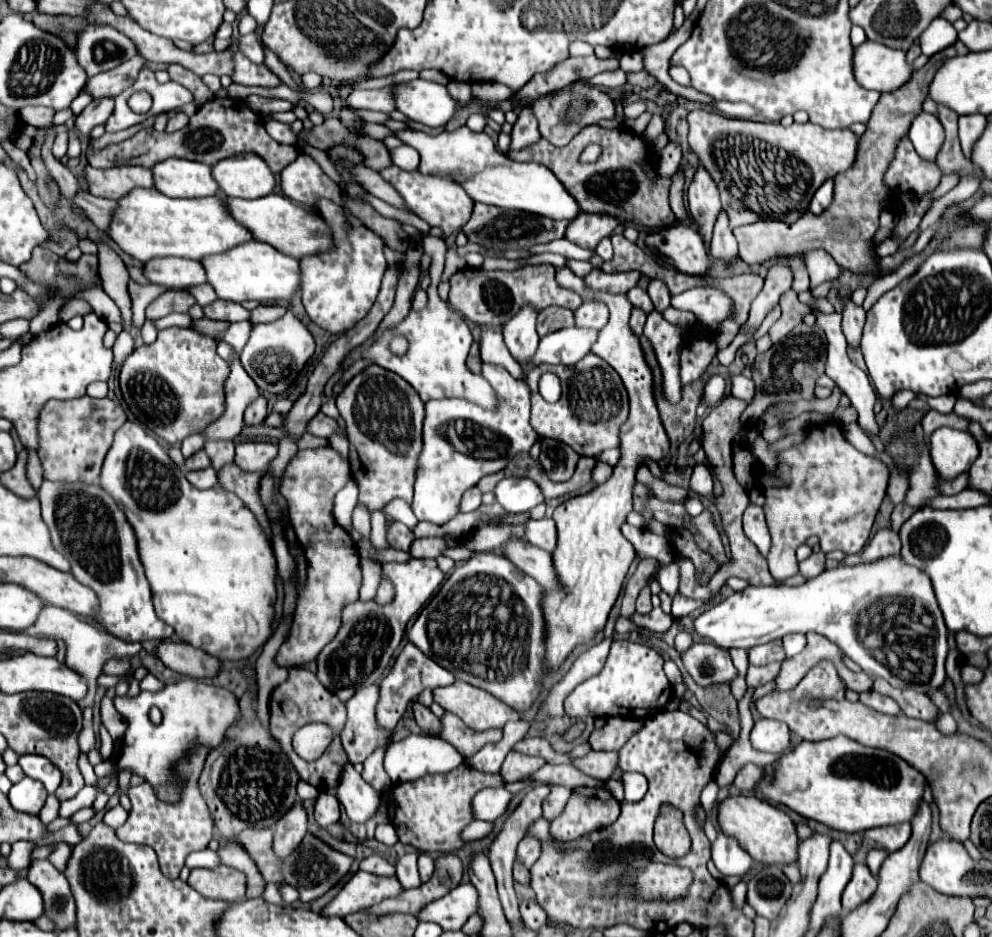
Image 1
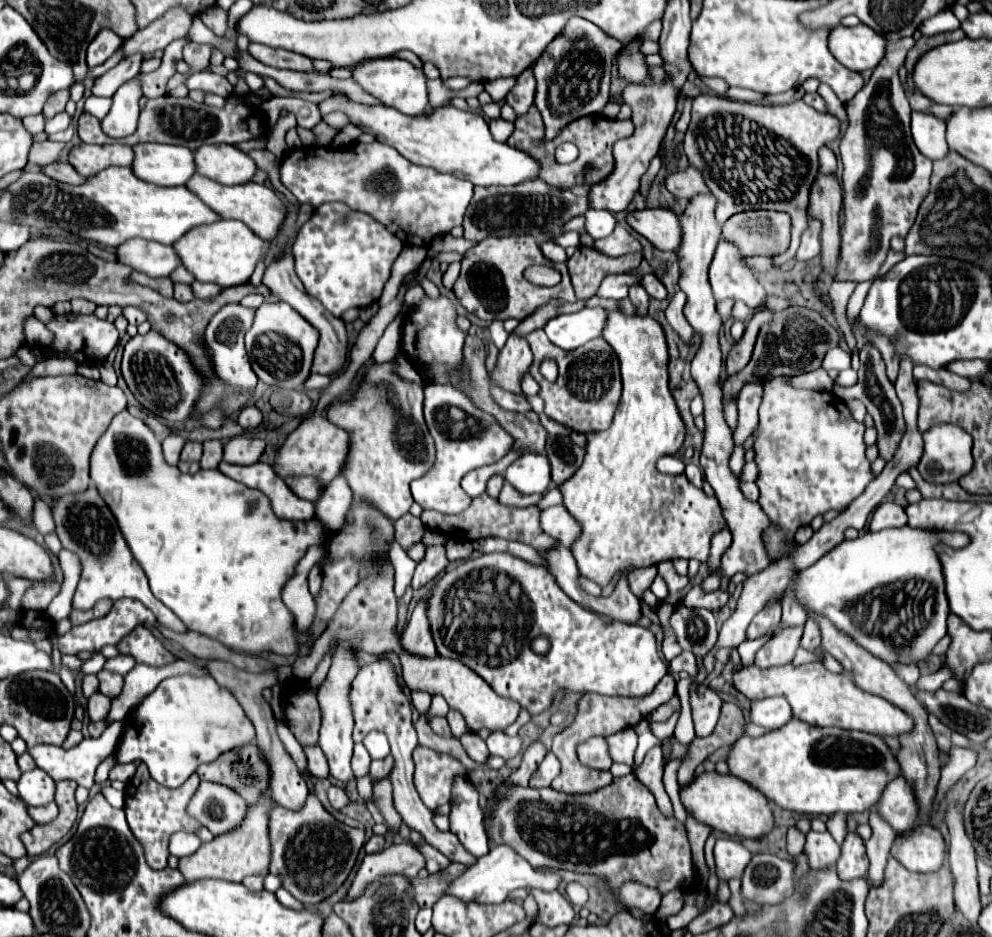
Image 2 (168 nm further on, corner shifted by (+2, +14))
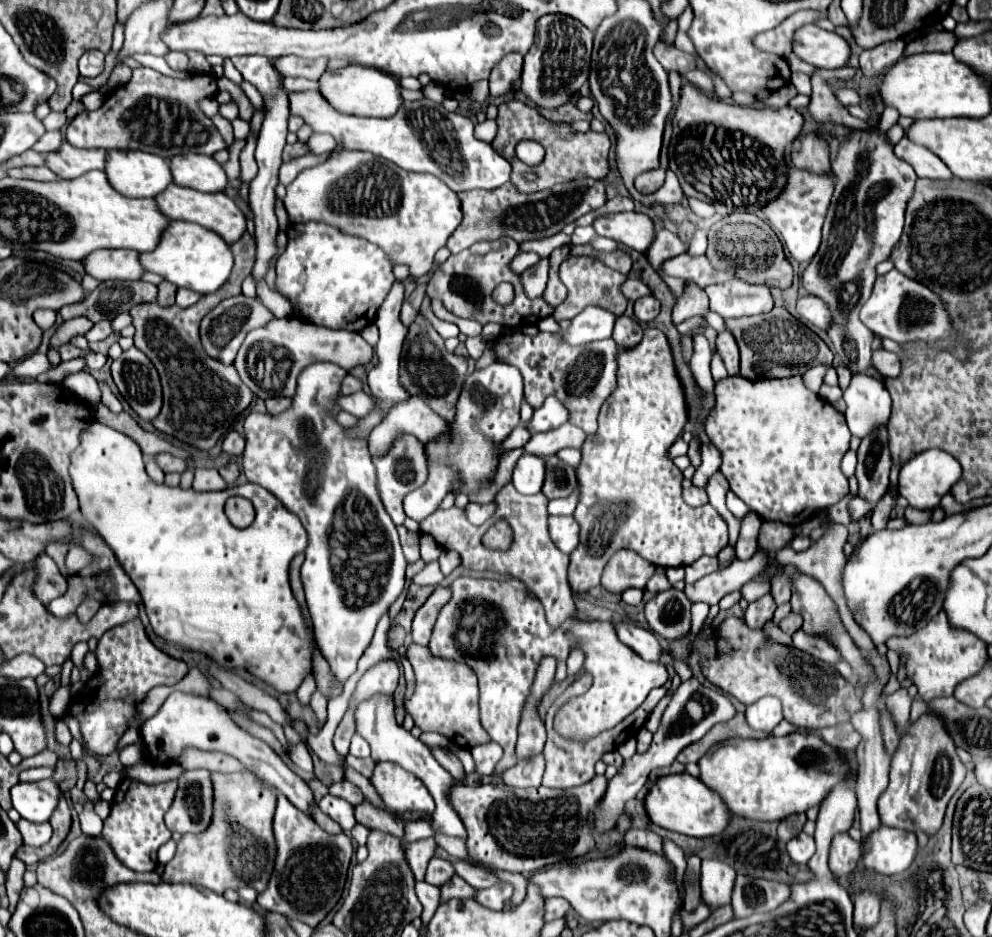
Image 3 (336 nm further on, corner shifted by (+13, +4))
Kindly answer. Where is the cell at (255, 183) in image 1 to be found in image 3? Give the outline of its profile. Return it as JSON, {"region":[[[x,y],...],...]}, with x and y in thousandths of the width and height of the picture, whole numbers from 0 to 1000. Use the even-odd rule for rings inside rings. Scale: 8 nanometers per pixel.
{"region":[[[181,164],[171,169],[173,194],[200,205],[222,205],[228,199],[228,186],[224,177],[206,164]]]}

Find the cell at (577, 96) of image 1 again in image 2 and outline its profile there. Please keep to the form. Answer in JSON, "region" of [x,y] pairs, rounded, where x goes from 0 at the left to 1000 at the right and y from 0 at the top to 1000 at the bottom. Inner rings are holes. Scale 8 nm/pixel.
{"region":[[[576,19],[568,34],[551,49],[545,62],[537,68],[537,79],[541,83],[539,113],[549,130],[549,145],[555,149],[561,145],[576,128],[606,122],[612,113],[616,70],[618,62],[626,55],[626,45],[612,38],[604,28],[588,19]]]}

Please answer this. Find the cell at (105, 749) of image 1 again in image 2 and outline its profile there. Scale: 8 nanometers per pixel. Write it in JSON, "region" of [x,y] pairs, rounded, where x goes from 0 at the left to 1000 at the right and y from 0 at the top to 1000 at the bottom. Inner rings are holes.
{"region":[[[102,739],[94,741],[94,743],[90,745],[90,749],[88,749],[88,760],[90,760],[92,771],[100,771],[100,768],[108,766],[108,762],[110,762],[110,753],[112,753],[112,745],[104,743]]]}

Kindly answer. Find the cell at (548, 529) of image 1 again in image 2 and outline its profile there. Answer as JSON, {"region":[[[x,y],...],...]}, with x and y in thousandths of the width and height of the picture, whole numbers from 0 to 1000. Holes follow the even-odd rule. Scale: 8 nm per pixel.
{"region":[[[553,540],[545,546],[545,564],[553,572],[559,572],[568,583],[576,583],[576,578],[584,572],[584,559],[570,546],[570,542],[564,540]]]}

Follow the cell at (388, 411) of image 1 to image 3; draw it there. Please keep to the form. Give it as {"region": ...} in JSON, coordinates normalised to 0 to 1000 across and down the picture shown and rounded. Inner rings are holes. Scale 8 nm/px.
{"region":[[[407,463],[401,465],[399,472],[395,474],[395,480],[387,487],[387,489],[379,489],[375,487],[379,504],[381,504],[381,523],[383,523],[383,531],[393,549],[393,553],[397,555],[399,561],[407,559],[409,549],[405,544],[405,534],[409,527],[413,527],[415,523],[419,523],[421,519],[425,519],[429,514],[431,508],[431,495],[429,495],[429,485],[427,485],[427,474],[423,474],[421,467]]]}

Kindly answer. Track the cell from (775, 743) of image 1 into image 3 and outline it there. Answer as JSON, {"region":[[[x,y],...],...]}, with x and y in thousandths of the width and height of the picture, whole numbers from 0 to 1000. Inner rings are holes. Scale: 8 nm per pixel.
{"region":[[[770,743],[752,756],[752,768],[760,779],[780,779],[788,768],[788,753],[784,745]]]}

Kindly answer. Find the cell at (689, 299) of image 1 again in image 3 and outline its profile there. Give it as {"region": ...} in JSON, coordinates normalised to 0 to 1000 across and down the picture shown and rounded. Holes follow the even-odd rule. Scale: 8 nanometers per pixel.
{"region":[[[752,301],[716,303],[710,307],[716,318],[716,331],[728,339],[746,339],[770,335],[780,329],[780,316],[774,305],[760,305]]]}

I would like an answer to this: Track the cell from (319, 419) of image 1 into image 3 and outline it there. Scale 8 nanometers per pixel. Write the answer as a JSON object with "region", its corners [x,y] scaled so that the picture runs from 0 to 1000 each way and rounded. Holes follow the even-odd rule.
{"region":[[[270,425],[270,427],[268,427],[268,438],[270,438],[272,442],[282,442],[282,440],[286,440],[288,435],[292,435],[292,431],[294,431],[292,425]]]}

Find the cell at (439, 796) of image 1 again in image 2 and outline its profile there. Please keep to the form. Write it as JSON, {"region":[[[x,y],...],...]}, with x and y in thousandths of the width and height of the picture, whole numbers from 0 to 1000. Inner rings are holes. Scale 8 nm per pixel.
{"region":[[[420,796],[418,811],[418,841],[430,862],[441,869],[441,862],[455,856],[455,843],[461,828],[469,828],[471,820],[457,807]]]}

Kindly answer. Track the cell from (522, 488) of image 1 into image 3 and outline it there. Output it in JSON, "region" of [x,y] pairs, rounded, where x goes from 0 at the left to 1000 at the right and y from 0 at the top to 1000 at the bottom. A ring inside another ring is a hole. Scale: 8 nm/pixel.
{"region":[[[528,485],[516,506],[516,517],[526,527],[540,527],[546,523],[548,514],[548,489],[538,485]]]}

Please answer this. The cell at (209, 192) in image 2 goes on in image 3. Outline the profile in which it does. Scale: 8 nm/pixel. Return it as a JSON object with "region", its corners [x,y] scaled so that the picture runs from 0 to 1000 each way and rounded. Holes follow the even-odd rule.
{"region":[[[169,199],[169,203],[165,203],[165,207],[155,211],[157,218],[161,220],[163,228],[169,228],[169,233],[173,235],[190,235],[196,239],[202,239],[206,243],[212,243],[214,248],[222,250],[230,260],[242,256],[242,252],[248,248],[248,231],[246,226],[226,207],[226,205],[214,205],[214,207],[206,207],[206,205],[198,205],[194,201],[183,201],[183,199]]]}

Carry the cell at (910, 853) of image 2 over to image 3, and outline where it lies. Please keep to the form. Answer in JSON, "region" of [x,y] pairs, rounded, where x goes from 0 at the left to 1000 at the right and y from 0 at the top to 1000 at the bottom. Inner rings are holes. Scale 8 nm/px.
{"region":[[[887,882],[887,886],[875,894],[875,907],[871,907],[869,920],[871,926],[897,935],[911,931],[919,922],[923,907],[925,899],[921,888]]]}

